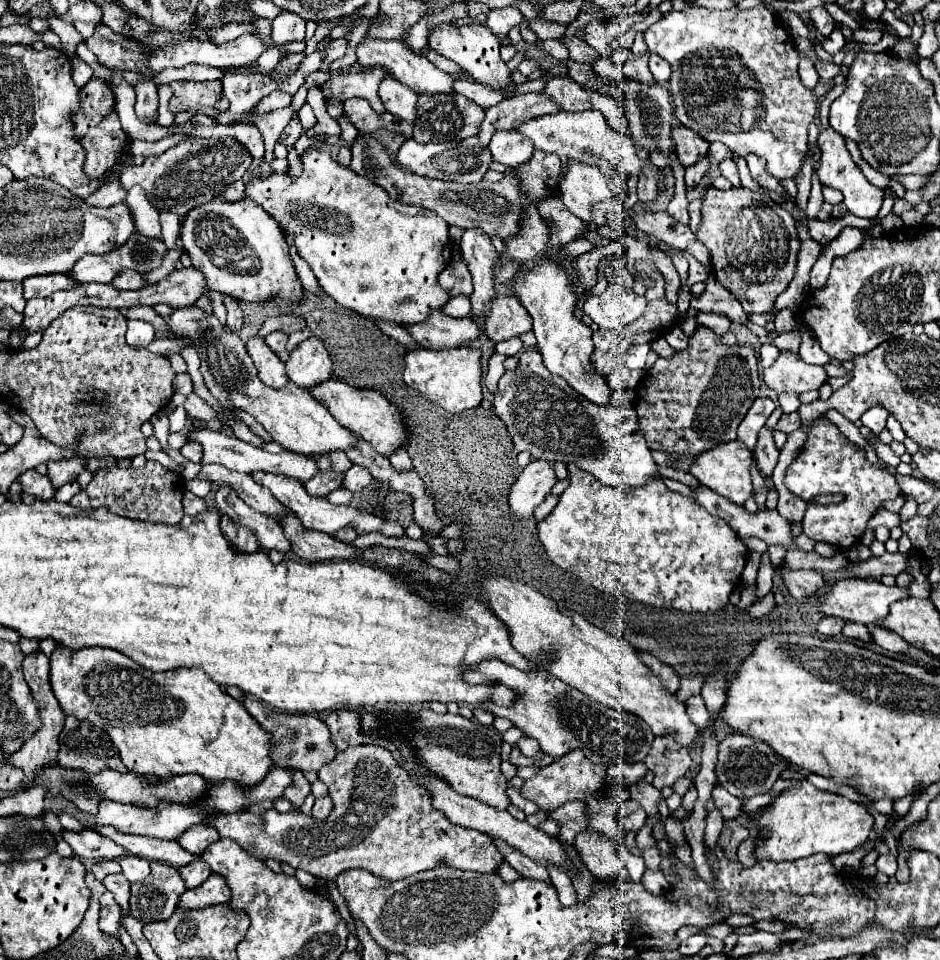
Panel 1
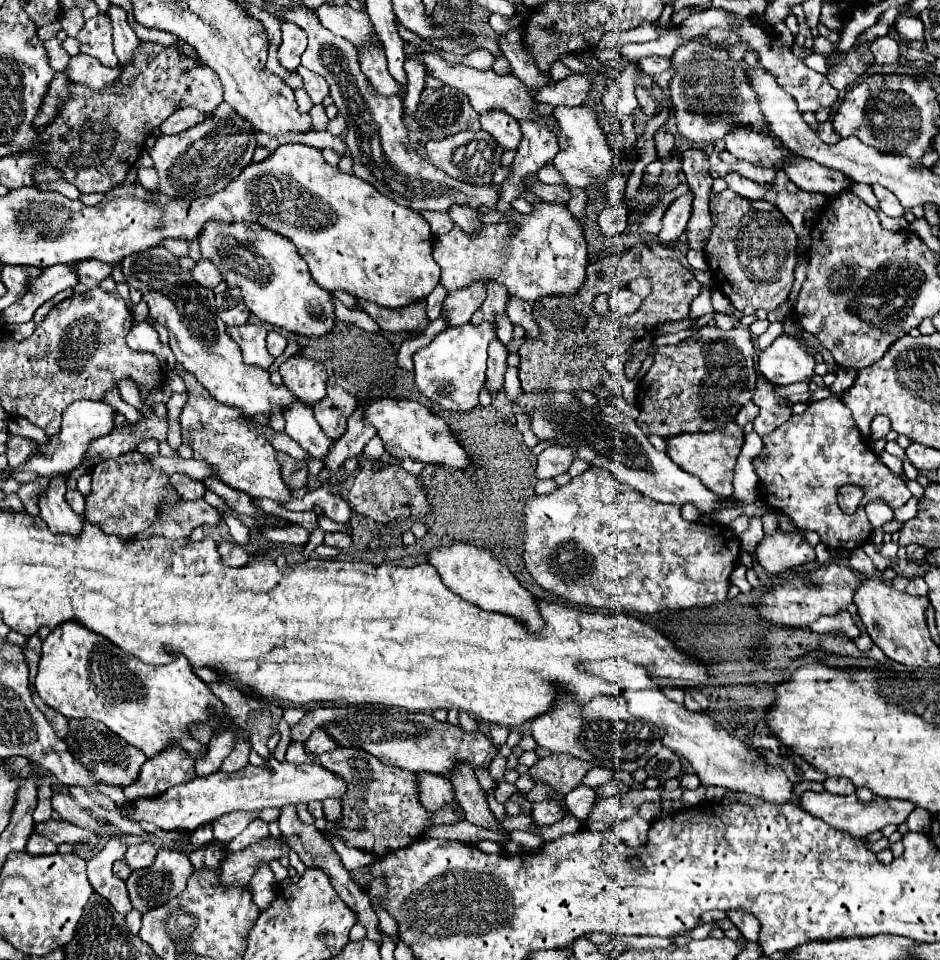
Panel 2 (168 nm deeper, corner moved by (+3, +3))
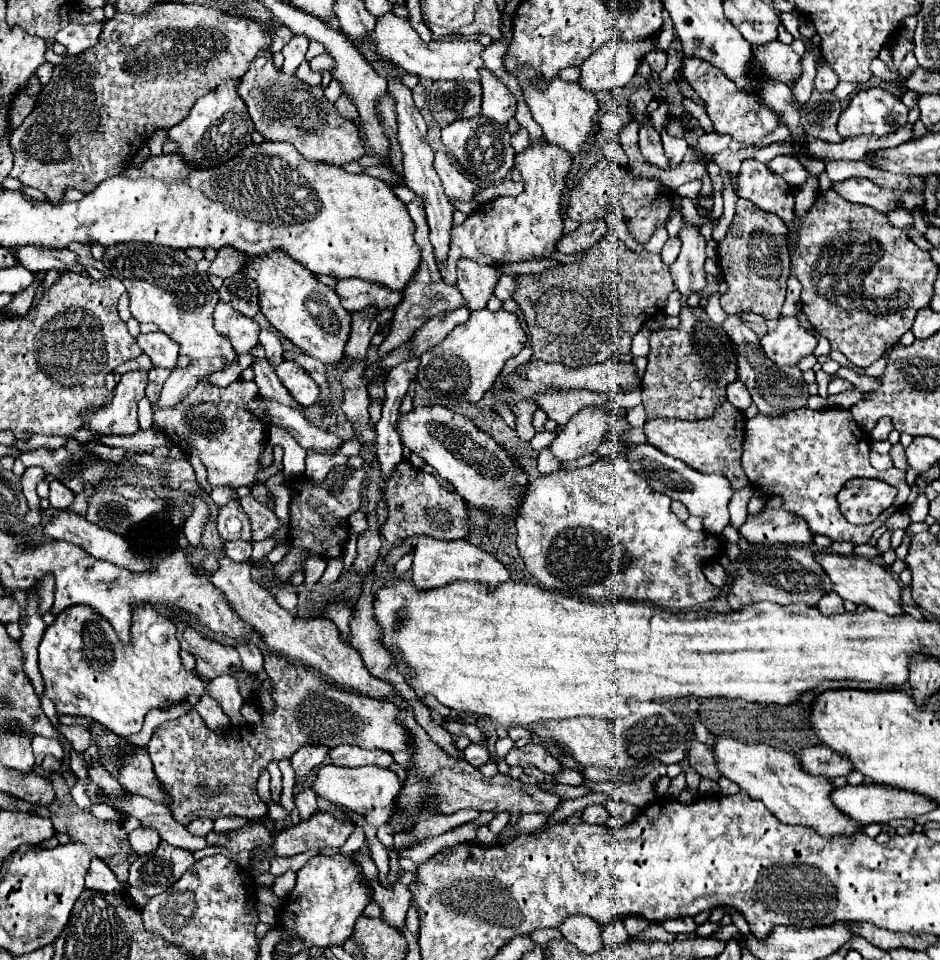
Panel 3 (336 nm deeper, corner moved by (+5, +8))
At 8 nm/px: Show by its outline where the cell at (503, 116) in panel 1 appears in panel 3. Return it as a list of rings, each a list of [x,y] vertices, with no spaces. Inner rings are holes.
[[[654,38],[624,42],[610,40],[580,66],[580,88],[588,92],[624,88],[636,74],[638,60],[654,46]]]

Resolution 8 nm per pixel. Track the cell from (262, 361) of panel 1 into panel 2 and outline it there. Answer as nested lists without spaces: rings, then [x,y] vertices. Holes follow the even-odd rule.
[[[244,323],[244,325],[236,325],[236,327],[228,327],[228,333],[240,345],[242,357],[246,363],[258,365],[262,369],[268,369],[272,365],[274,357],[266,351],[268,329],[264,325]]]

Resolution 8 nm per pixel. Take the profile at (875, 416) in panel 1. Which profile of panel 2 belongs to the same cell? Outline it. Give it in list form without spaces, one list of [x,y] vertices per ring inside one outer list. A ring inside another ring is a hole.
[[[880,415],[878,419],[872,421],[872,435],[870,435],[870,437],[872,437],[874,441],[876,441],[876,439],[882,439],[882,437],[886,437],[886,433],[888,433],[890,429],[892,429],[892,427],[890,427],[890,421]]]

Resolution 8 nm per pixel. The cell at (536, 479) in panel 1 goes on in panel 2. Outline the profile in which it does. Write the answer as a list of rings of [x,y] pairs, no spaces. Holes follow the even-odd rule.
[[[548,447],[538,455],[538,479],[552,479],[560,473],[566,473],[574,461],[574,451],[570,447]]]

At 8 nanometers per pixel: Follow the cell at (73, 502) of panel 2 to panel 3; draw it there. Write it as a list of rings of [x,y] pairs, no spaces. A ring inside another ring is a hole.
[[[54,480],[54,482],[50,482],[50,498],[48,500],[50,500],[52,508],[68,508],[74,502],[74,492],[68,486],[64,486],[62,482]]]

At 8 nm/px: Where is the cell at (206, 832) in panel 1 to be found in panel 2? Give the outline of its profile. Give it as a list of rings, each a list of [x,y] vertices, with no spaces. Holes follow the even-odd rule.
[[[202,825],[202,827],[198,827],[198,831],[190,833],[190,843],[194,847],[204,847],[204,845],[210,845],[212,841],[214,841],[212,825]]]

